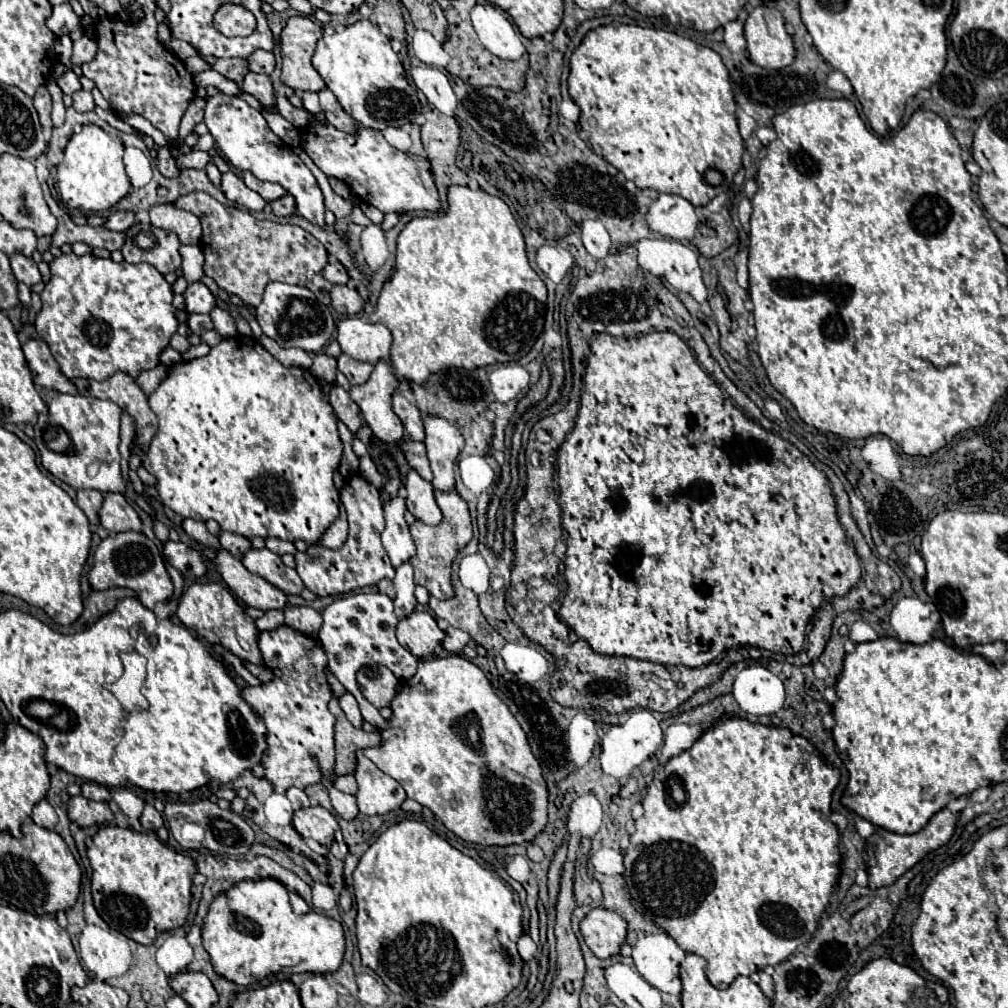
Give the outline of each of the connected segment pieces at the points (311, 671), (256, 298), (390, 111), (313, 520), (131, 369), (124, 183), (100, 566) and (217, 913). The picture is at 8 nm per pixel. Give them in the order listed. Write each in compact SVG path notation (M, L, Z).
M279 625L273 631L259 633L259 649L263 663L275 677L255 687L241 687L241 697L251 705L257 717L263 717L267 727L267 749L261 757L265 779L273 785L275 793L285 793L293 785L305 789L307 785L321 783L321 779L335 783L335 717L327 707L333 691L327 681L327 655L321 643L289 625Z
M201 191L187 193L173 205L201 219L201 251L205 255L203 271L227 293L235 293L247 305L257 307L261 303L263 287L269 281L283 281L307 287L317 295L321 303L329 303L331 283L321 277L321 269L327 265L327 251L305 229L291 223L257 221L249 211L227 207Z
M369 19L355 21L339 33L325 33L317 41L313 67L325 81L327 89L333 91L341 107L363 127L379 131L389 125L401 127L421 111L417 89L409 85L405 69L397 53L391 49L389 37L385 37Z
M237 335L237 337L223 337L217 345L211 347L211 351L205 357L197 357L191 361L181 361L169 367L167 377L163 379L163 383L157 387L157 391L149 397L149 407L151 411L157 415L159 419L159 429L151 441L149 453L143 459L143 467L155 475L157 479L157 493L163 501L165 507L173 509L175 513L179 513L181 517L191 517L197 521L207 521L207 519L215 519L223 531L233 531L237 535L243 537L279 537L283 541L305 541L307 545L317 543L323 533L329 529L329 525L337 519L339 515L339 493L335 489L333 483L333 473L339 467L341 461L341 453L343 453L343 443L337 431L337 415L333 413L331 403L325 399L323 391L321 391L321 383L307 371L301 367L285 367L281 361L277 361L267 349L263 349L263 345L253 339L253 337L245 337L245 335Z
M75 253L53 259L49 267L51 281L41 291L43 307L35 317L35 327L37 335L49 345L51 355L59 363L59 369L65 377L87 377L103 381L115 371L125 371L131 377L137 377L141 369L157 367L161 349L165 349L169 345L169 339L175 335L177 319L173 315L175 307L171 305L171 285L155 267L151 267L149 263L115 263L111 259L93 255L77 257Z
M83 125L81 131L69 139L65 157L57 165L57 189L67 207L83 213L99 213L117 205L131 191L123 165L123 141L97 125Z
M121 531L103 539L93 557L93 567L87 575L93 589L109 589L109 587L127 587L137 593L137 599L143 607L153 609L155 603L167 601L173 595L173 583L165 571L165 561L161 551L153 541L149 541L143 533L137 531Z
M247 879L233 887L233 895L217 895L203 921L201 937L213 969L237 985L251 985L269 973L333 973L345 953L341 923L315 913L275 879Z

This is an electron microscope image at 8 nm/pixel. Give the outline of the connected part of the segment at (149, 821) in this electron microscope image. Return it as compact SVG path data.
M151 803L145 805L145 811L143 811L143 815L139 817L139 821L141 821L141 825L143 825L145 829L149 829L149 831L157 831L157 829L163 825L161 813L159 813Z

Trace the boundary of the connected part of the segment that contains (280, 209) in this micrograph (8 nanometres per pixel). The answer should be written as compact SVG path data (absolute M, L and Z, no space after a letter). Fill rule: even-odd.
M283 195L275 201L269 203L271 205L271 211L277 215L277 217L287 217L295 211L295 199L291 199L291 195Z

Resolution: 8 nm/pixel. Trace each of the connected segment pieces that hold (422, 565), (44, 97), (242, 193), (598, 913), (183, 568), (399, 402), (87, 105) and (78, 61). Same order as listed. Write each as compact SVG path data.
M435 491L435 499L439 509L443 511L443 521L435 527L431 525L417 525L417 521L411 525L411 535L413 541L417 545L417 553L411 559L411 565L415 569L415 583L423 585L433 597L437 599L447 599L453 595L453 587L451 587L451 563L457 555L457 551L461 547L465 547L473 535L473 527L471 527L471 517L469 517L469 509L467 503L459 497L459 493L451 491Z
M39 87L33 101L35 101L35 109L39 113L39 121L41 121L43 129L51 131L51 127L53 127L53 121L51 121L51 95L49 95L47 87Z
M227 171L227 173L223 173L223 177L221 177L221 191L223 191L223 195L229 199L229 201L233 201L233 203L237 203L237 205L243 205L243 207L247 207L249 211L261 211L263 209L263 197L261 195L255 195L255 191L251 191L245 183L243 183L243 179L241 177L237 177L235 173L231 173L231 171Z
M595 907L581 921L581 935L599 959L607 959L619 953L627 935L627 923L615 911Z
M167 541L163 545L163 555L165 559L183 575L187 577L203 577L205 575L205 563L201 561L199 553L193 551L191 547L187 547L185 543L175 543L175 541Z
M393 393L393 411L403 421L405 433L415 441L423 441L423 421L419 409L413 403L409 403L403 395Z
M79 89L73 93L73 107L77 111L93 111L95 109L95 101L93 101L93 95L91 91L85 91L85 89Z
M83 35L79 41L73 43L73 57L71 57L71 63L69 65L83 65L87 61L91 61L97 53L97 43L93 37L89 35Z

